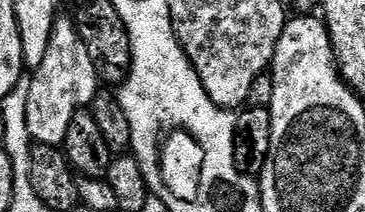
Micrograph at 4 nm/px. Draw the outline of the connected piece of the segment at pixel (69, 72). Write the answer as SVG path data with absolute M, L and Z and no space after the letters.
M57 16L46 56L31 74L32 82L26 99L26 127L30 127L33 142L38 145L63 146L70 119L74 119L76 113L87 110L98 92L93 60L79 37L76 22L71 16L64 16Z

